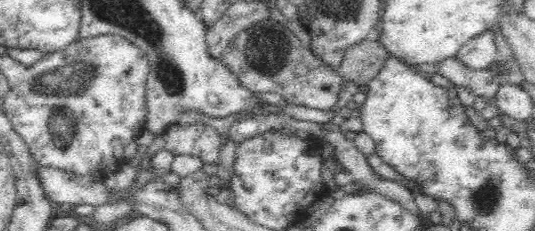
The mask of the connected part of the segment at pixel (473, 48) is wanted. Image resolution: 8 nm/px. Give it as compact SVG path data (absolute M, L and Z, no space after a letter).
M492 30L471 38L462 45L455 57L466 66L473 69L486 69L500 58L496 51L495 37Z

